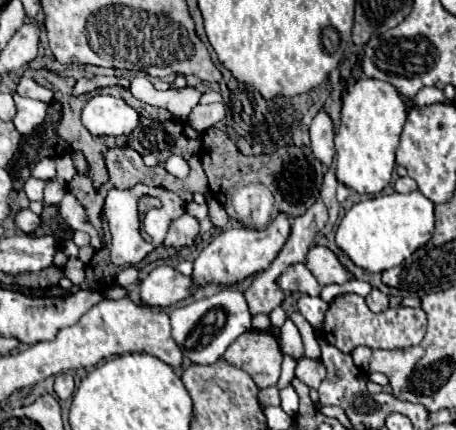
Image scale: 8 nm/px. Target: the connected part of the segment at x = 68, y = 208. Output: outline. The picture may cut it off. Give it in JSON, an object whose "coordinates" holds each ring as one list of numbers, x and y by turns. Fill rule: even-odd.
{"coordinates":[[65,193,63,201,59,203,59,213,61,213,61,217,65,219,65,223,67,223,73,231,83,231,83,233,89,233,89,235,91,235,91,247,93,247,93,249,99,251,99,249,105,247,103,239,99,239,99,233,97,233,95,227,89,223,83,205,75,199,73,193]]}

